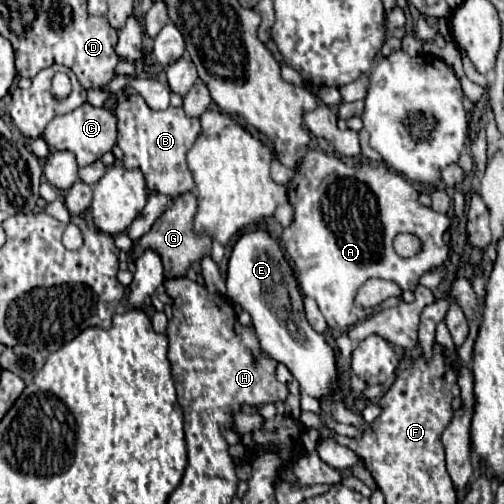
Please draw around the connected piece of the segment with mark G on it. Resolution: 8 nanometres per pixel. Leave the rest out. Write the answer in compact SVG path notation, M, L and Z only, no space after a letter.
M185 192L185 194L175 196L173 204L157 218L157 222L153 224L153 228L135 244L133 258L141 256L143 250L151 248L151 250L155 250L161 256L167 278L183 276L193 262L199 262L201 256L205 256L205 254L211 252L211 240L209 240L209 236L201 236L193 228L195 210L197 210L197 198L195 198L193 192Z

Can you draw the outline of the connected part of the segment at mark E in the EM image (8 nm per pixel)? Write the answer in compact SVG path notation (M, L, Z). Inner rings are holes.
M263 228L243 232L233 244L227 262L227 296L251 314L261 348L277 362L285 364L301 390L315 400L331 398L333 384L339 378L337 358L325 336L315 332L303 312L303 296L299 292L293 270L279 246L279 240Z

